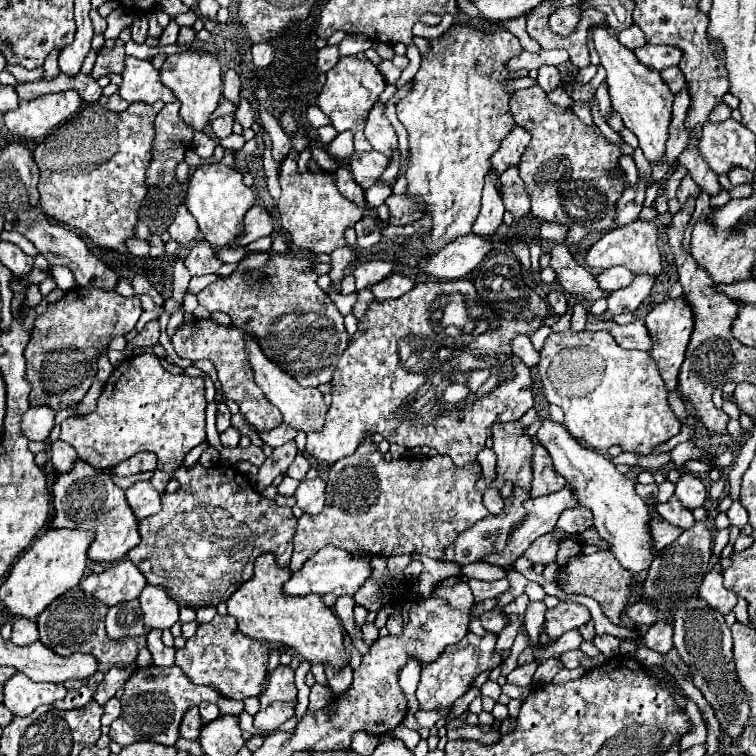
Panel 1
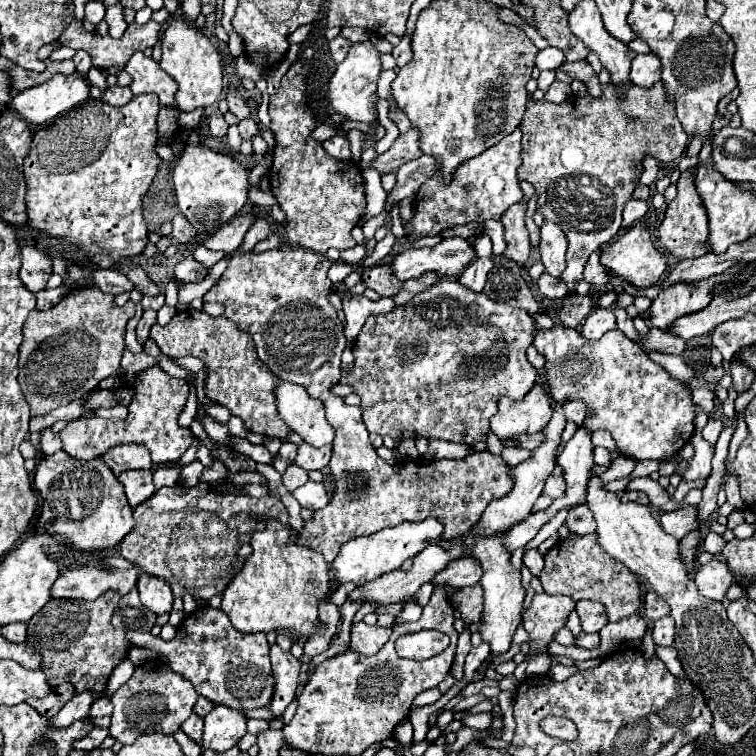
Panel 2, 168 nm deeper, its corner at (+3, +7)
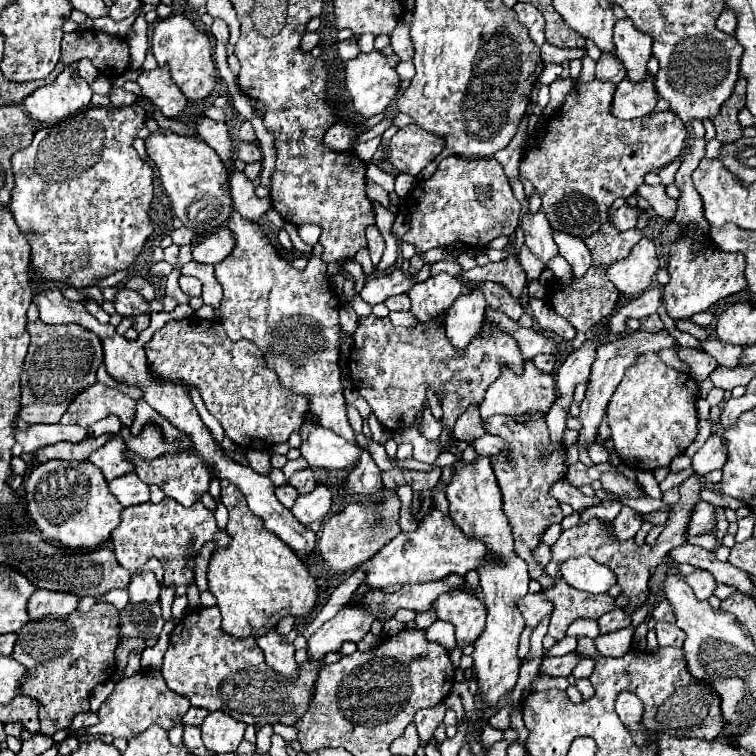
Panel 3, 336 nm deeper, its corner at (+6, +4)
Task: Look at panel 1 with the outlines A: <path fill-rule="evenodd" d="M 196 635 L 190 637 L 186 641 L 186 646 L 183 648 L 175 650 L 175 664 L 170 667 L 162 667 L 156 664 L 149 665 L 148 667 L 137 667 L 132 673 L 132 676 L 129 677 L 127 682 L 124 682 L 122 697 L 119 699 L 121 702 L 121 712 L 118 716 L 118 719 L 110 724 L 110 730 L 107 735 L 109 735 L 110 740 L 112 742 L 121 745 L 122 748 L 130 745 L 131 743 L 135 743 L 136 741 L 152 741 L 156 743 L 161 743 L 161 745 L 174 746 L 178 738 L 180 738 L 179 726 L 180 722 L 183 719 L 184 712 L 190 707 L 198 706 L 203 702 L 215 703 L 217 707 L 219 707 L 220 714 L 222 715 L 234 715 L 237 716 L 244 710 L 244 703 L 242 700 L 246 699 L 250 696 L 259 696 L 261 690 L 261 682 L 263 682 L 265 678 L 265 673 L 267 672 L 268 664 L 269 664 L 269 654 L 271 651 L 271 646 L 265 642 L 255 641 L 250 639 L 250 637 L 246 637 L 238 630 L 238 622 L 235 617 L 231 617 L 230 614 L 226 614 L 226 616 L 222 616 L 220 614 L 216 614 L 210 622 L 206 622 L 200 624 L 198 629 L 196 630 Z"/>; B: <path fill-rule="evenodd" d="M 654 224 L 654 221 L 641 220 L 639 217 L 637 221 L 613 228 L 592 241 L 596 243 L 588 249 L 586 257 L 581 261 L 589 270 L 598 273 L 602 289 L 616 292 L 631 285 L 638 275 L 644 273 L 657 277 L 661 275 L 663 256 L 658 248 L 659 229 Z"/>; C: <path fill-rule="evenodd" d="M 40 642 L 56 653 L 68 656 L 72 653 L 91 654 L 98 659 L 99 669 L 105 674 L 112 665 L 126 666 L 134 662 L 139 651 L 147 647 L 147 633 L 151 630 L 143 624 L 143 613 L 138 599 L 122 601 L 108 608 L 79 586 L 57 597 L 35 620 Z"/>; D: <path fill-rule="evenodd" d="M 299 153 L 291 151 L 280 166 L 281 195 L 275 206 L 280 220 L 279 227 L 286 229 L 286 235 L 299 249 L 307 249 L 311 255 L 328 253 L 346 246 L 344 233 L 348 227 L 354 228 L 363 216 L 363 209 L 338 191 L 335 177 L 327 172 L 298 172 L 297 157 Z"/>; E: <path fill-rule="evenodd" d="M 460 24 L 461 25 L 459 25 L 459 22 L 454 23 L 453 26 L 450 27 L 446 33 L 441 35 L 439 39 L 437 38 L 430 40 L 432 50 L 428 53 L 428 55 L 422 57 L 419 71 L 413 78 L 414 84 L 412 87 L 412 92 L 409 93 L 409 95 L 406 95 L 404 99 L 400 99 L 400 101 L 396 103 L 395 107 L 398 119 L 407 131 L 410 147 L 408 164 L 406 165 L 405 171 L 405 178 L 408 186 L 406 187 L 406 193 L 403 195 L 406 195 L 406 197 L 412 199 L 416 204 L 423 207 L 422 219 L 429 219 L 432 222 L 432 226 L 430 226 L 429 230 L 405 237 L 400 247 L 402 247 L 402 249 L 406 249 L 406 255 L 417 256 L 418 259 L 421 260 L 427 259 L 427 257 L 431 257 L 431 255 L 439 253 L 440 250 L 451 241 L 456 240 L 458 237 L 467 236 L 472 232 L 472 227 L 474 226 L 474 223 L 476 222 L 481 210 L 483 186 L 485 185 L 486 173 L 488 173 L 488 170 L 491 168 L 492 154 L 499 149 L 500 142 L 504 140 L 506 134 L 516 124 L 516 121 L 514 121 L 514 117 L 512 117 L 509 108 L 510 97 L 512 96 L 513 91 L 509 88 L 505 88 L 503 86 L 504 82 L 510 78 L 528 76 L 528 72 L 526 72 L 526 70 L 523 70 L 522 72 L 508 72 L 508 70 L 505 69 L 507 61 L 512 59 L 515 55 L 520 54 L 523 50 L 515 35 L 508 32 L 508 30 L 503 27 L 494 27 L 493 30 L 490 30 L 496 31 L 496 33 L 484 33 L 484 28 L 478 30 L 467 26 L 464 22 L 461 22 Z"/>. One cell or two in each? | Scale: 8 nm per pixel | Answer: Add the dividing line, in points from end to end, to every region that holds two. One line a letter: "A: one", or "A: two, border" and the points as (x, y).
A: two, border (175, 663), (193, 682), (209, 684), (221, 694), (241, 700)
B: two, border (597, 272), (603, 268), (621, 265), (637, 275)
C: two, border (109, 608), (104, 618), (105, 632), (109, 636), (115, 639), (126, 636), (146, 636)
D: one
E: one

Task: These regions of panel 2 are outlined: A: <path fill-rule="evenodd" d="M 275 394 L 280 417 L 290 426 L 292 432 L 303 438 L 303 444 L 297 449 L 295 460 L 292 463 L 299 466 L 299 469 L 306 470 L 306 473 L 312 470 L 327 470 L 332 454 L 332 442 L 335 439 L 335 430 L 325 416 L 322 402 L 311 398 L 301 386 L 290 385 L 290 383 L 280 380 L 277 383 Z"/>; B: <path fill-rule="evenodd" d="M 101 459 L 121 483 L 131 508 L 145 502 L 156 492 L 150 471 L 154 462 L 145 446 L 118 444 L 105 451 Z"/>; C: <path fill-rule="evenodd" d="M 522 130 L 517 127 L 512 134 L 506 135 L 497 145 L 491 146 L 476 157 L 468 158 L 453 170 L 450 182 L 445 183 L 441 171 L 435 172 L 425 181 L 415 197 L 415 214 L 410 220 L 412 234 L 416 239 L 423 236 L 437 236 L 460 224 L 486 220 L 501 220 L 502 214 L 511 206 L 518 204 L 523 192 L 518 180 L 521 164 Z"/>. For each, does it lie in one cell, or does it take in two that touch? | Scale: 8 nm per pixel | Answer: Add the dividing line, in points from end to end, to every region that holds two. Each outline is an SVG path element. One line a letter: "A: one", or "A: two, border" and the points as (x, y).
A: two, border (303, 441), (315, 447), (325, 444), (331, 445)
B: two, border (149, 470), (126, 469), (116, 477)
C: one

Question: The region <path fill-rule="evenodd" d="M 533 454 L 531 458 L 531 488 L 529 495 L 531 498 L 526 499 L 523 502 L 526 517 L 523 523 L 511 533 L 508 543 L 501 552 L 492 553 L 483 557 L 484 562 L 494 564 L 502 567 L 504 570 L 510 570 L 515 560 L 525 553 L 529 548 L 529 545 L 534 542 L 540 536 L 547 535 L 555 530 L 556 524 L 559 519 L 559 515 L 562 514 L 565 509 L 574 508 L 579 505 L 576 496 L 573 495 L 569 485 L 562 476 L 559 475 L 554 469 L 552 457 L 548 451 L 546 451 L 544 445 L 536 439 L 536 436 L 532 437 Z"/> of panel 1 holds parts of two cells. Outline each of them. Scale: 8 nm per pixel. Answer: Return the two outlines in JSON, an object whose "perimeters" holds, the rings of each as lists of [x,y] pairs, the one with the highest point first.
{"perimeters":[[[[532,437],[533,454],[531,458],[531,498],[543,497],[560,491],[566,486],[566,481],[554,469],[552,457],[546,451],[544,445]]],[[[569,485],[564,486],[560,491],[552,493],[551,495],[543,495],[543,497],[528,498],[523,502],[526,517],[523,523],[511,533],[508,543],[501,552],[492,553],[483,557],[484,562],[494,564],[502,567],[504,570],[510,570],[515,560],[525,553],[529,548],[529,545],[534,542],[540,536],[547,535],[555,530],[556,524],[559,519],[559,515],[562,514],[565,509],[570,509],[578,506],[578,500],[570,490]]]]}

